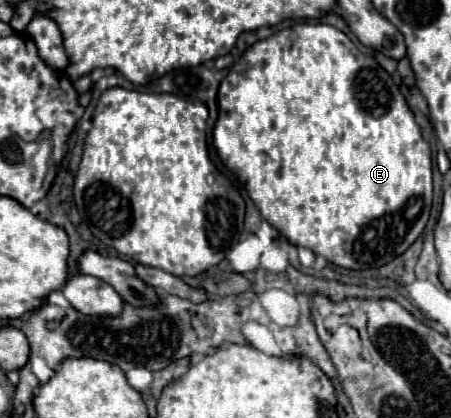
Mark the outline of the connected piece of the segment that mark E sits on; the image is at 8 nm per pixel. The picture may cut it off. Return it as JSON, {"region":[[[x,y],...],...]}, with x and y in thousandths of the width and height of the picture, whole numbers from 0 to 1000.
{"region":[[[654,57],[623,77],[610,77],[592,96],[574,96],[543,120],[543,129],[508,163],[481,225],[486,282],[472,306],[472,349],[490,388],[525,421],[543,445],[552,474],[574,502],[579,522],[592,526],[610,550],[619,550],[650,589],[672,589],[716,612],[725,627],[774,641],[774,646],[818,646],[845,641],[871,617],[889,612],[938,555],[960,478],[960,392],[956,349],[938,335],[933,306],[925,301],[916,268],[907,263],[885,206],[823,134],[809,134],[792,110],[747,67],[725,57]]]}

